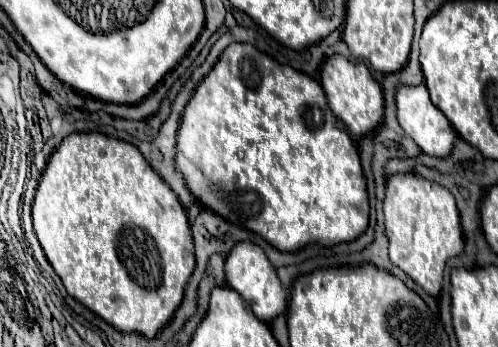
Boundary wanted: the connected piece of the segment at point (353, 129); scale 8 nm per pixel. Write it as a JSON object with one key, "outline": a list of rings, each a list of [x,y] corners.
{"outline":[[[334,54],[324,62],[324,66],[320,70],[320,84],[326,92],[330,110],[336,114],[336,118],[340,118],[344,122],[344,126],[348,128],[348,132],[352,136],[364,136],[364,134],[376,130],[376,126],[380,124],[380,120],[384,116],[384,98],[382,98],[380,84],[372,78],[372,74],[364,62],[354,64],[354,62],[346,60],[344,56]]]}

